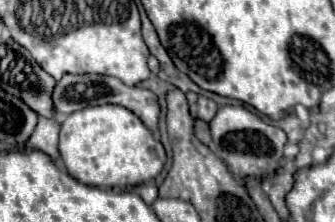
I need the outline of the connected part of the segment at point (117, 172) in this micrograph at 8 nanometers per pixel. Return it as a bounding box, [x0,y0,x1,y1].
[59,104,165,190]

